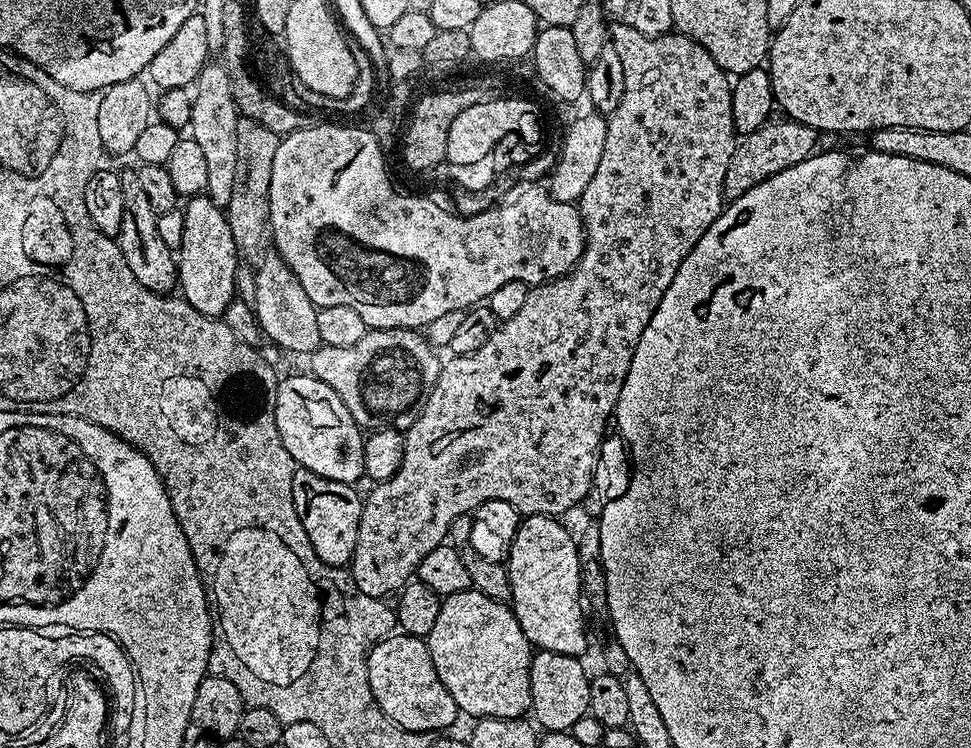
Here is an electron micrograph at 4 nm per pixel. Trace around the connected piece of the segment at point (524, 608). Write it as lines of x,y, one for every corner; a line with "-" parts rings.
524,516
521,519
506,561
512,591
510,607
518,618
518,626
522,626
526,638
537,649
580,658
588,648
588,628
584,625
586,608
582,603
579,550
577,537
560,523
555,516

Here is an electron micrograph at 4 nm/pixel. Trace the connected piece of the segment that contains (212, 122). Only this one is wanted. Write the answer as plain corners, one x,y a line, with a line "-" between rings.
209,62
199,72
194,85
191,106
190,139
206,158
206,194
219,208
225,209
234,194
234,176
237,173
237,127
241,118
230,91
230,80
223,63

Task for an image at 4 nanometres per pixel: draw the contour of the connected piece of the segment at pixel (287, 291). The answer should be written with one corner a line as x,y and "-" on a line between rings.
274,250
267,251
255,267
255,302
252,305
265,339
290,351
309,355
321,347
317,314
319,309
306,297
297,275

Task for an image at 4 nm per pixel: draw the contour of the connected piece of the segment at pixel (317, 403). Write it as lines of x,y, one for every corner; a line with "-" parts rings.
303,375
283,377
276,386
276,425
282,446
299,467
327,480
354,485
364,475
365,433
326,382

